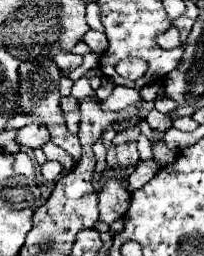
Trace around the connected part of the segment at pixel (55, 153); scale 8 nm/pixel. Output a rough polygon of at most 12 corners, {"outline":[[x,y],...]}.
{"outline":[[52,141],[42,145],[46,159],[58,161],[68,173],[74,159]]}

